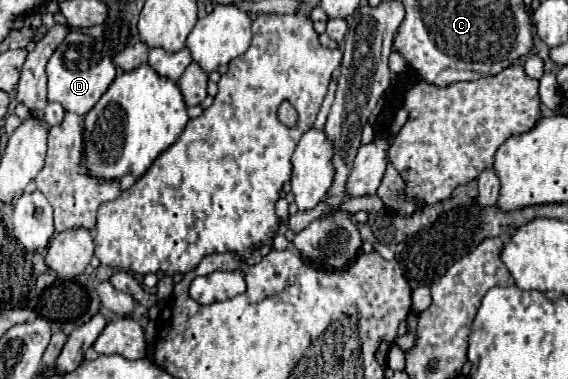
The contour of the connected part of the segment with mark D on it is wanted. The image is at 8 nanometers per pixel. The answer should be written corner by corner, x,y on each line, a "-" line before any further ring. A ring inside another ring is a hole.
70,31
68,37
58,45
54,55
50,57
46,65
46,77
48,101
60,103
70,113
86,115
114,81
116,67
110,59
110,53
104,51
104,47
98,41
80,31

